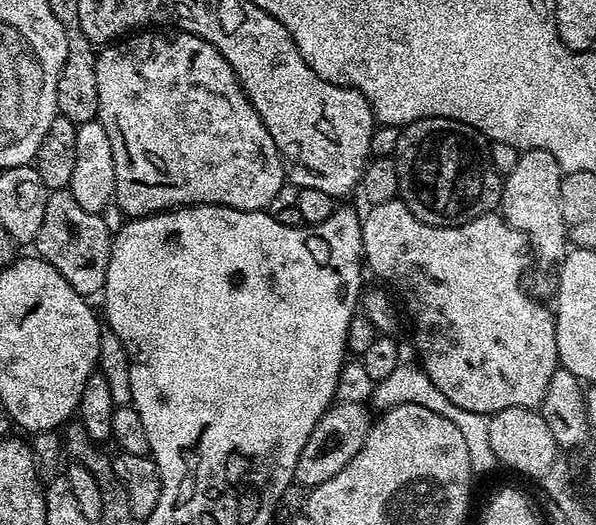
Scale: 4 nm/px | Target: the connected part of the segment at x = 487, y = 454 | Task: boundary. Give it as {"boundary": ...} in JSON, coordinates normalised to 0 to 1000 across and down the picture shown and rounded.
{"boundary":[[[673,688],[656,707],[654,718],[648,718],[639,730],[629,731],[621,758],[622,773],[638,787],[653,783],[654,777],[668,771],[681,771],[683,768],[688,771],[708,771],[715,779],[728,779],[728,787],[748,794],[748,802],[758,804],[775,825],[775,832],[782,840],[782,857],[789,863],[789,886],[794,899],[805,901],[805,897],[834,893],[836,880],[829,859],[822,851],[820,792],[809,787],[789,787],[789,779],[768,779],[768,771],[762,771],[762,764],[753,764],[735,743],[735,733],[728,733],[728,726],[721,726],[721,718],[711,709],[711,701],[696,690],[691,691]]]}

